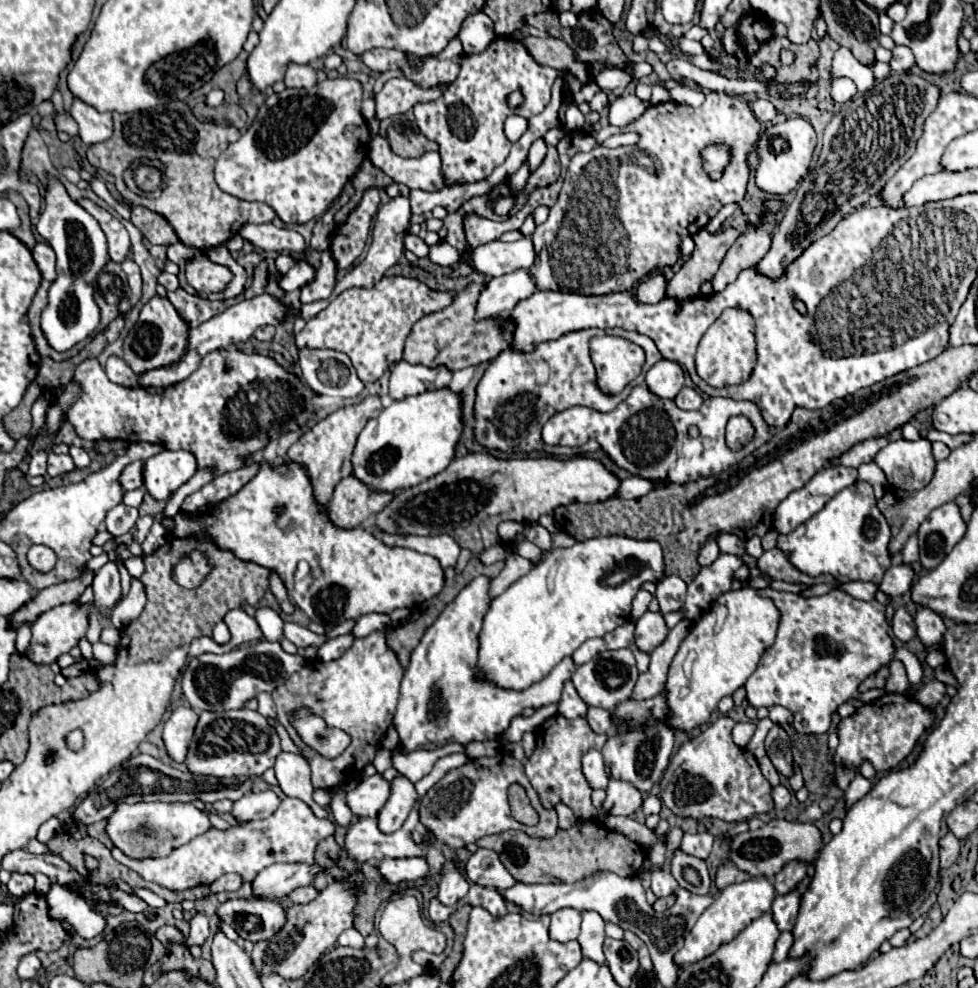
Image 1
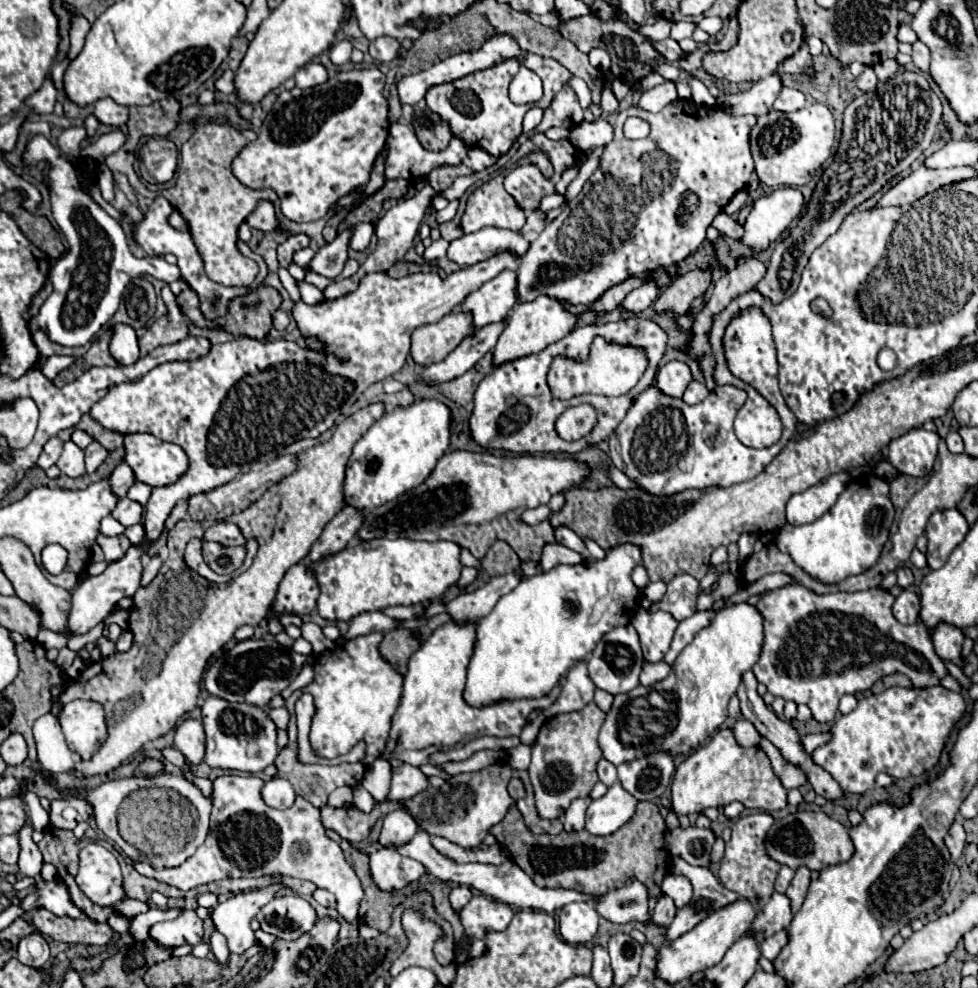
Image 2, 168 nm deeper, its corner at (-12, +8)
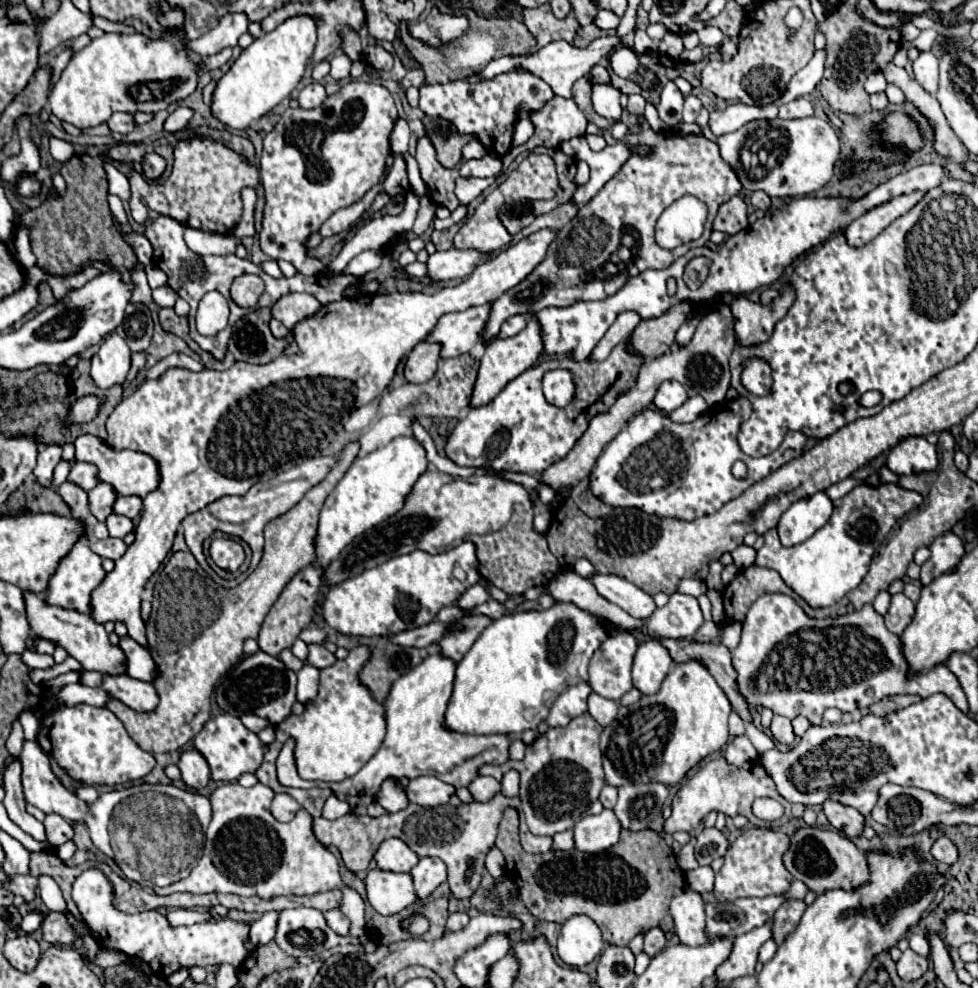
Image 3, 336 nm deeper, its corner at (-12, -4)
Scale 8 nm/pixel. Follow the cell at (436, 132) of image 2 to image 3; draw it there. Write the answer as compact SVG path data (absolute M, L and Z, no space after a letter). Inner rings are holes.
M444 119L426 121L426 135L432 139L438 161L444 167L456 167L462 161L462 147L472 139L472 135L460 135L458 129Z

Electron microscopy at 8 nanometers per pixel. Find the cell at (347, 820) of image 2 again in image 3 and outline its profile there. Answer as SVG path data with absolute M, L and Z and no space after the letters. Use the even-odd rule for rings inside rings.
M496 795L492 801L488 803L470 803L470 805L462 805L462 807L452 807L452 805L442 805L442 807L420 807L410 803L406 809L398 811L398 813L388 813L384 817L356 817L352 813L336 819L336 821L328 821L324 817L314 819L314 835L318 837L318 841L328 847L334 845L338 847L344 865L348 867L348 871L352 873L362 873L368 871L368 865L378 849L378 845L388 839L388 837L398 837L402 839L418 857L440 857L448 869L448 885L452 891L452 897L456 899L468 899L476 893L476 889L480 887L482 881L482 871L484 871L484 859L486 853L494 847L496 841L496 833L498 833L498 825L502 819L504 809L514 807L520 813L520 843L524 847L524 851L528 853L546 853L552 847L552 837L536 837L528 831L522 809L520 809L520 801L516 799L508 799L504 795ZM474 857L474 875L470 879L470 883L464 881L464 871L466 871L466 863L468 859Z

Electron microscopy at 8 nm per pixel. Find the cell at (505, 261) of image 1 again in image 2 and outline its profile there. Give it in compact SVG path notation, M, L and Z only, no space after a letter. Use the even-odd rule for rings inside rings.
M480 229L476 233L464 235L456 241L450 243L448 247L448 259L458 263L460 267L470 267L476 265L480 261L486 261L488 257L496 255L496 253L506 253L508 249L512 249L512 253L520 253L520 257L530 249L530 243L524 239L524 235L520 231L510 231L510 229Z

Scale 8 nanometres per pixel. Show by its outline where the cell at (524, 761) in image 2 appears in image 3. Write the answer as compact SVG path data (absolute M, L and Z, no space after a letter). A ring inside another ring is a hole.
M510 769L502 779L502 795L516 797L518 795L518 783L520 783L520 775L514 769Z

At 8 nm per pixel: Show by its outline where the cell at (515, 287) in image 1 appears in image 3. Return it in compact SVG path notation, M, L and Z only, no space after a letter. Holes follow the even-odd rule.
M490 303L466 311L446 313L436 323L436 329L428 333L426 341L436 341L440 345L442 359L468 353L480 341L480 333L486 325L488 313L490 313Z

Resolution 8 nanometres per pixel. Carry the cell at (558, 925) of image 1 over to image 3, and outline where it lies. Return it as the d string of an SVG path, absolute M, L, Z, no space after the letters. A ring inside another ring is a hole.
M576 915L568 919L558 935L556 951L558 957L570 965L570 967L584 967L592 963L604 947L602 933L598 925L586 917L586 915Z

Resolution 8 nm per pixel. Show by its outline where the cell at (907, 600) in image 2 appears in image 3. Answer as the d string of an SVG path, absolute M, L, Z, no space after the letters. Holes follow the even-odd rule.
M898 593L898 595L892 595L892 601L890 601L890 609L888 613L884 615L886 619L886 627L900 635L912 621L914 617L914 603L904 595L904 593Z

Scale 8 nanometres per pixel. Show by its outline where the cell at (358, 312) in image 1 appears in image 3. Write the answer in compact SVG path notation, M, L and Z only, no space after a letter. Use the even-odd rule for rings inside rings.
M542 229L516 245L494 255L490 261L476 267L476 271L456 287L440 289L432 295L424 293L390 293L390 295L364 295L354 299L342 299L328 303L320 313L300 321L292 331L298 339L302 353L282 355L266 365L244 365L236 361L228 371L210 371L202 369L200 373L188 369L168 369L160 379L144 381L132 395L124 397L106 421L108 441L104 441L114 451L134 449L156 459L160 469L160 485L146 495L140 523L134 531L136 539L128 551L116 561L112 573L94 589L92 593L92 617L98 623L106 621L124 621L128 635L148 649L148 639L144 633L144 621L140 619L140 601L142 591L160 563L166 559L176 529L180 521L204 509L208 503L224 495L244 495L254 483L262 481L264 475L274 475L282 465L306 459L322 453L332 437L334 427L348 415L352 409L374 401L394 377L396 365L404 355L412 351L436 325L436 321L450 311L464 311L472 305L486 305L508 289L524 281L540 261L544 261L550 243L556 239L556 229Z

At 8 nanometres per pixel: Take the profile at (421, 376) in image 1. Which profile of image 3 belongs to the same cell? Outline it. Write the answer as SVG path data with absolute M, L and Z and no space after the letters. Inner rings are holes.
M522 313L522 315L516 315L516 317L510 317L508 321L504 321L502 325L502 331L498 337L512 337L516 333L520 333L524 329L524 325L534 317L534 313Z

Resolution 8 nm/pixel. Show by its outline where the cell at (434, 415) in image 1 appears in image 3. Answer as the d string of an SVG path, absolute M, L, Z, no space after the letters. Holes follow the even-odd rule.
M414 437L392 439L382 449L376 449L374 453L368 453L362 459L356 459L342 477L342 481L326 497L326 503L320 511L320 521L314 541L316 545L314 565L318 569L324 569L332 559L340 555L340 551L354 537L380 525L380 521L388 519L392 513L398 513L412 485L426 471L426 467L428 467L426 451Z

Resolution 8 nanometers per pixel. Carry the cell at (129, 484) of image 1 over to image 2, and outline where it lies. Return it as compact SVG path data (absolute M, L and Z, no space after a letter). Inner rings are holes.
M120 463L112 475L110 475L110 485L112 485L112 491L118 495L118 497L124 497L126 491L136 483L136 477L132 473L132 469L126 465L126 463Z

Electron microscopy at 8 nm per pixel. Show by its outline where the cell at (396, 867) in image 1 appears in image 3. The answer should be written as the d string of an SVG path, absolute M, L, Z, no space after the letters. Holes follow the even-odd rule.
M382 869L368 871L366 893L370 905L380 915L396 915L416 901L412 877L408 873L388 873Z

